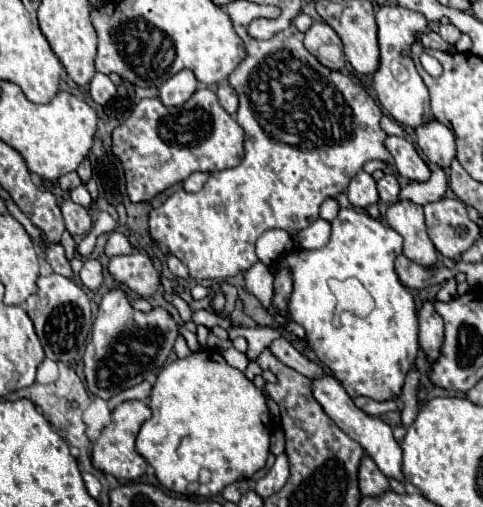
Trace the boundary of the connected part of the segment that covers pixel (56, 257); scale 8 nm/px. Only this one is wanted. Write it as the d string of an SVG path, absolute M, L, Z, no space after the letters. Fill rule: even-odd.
M48 246L48 250L46 250L46 260L48 260L48 264L54 268L54 272L58 272L58 274L70 278L70 280L74 280L74 272L72 272L72 268L70 268L70 262L68 262L66 256L64 256L64 248L62 248L62 246Z

